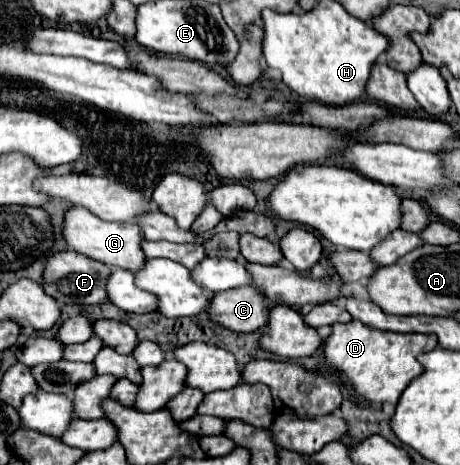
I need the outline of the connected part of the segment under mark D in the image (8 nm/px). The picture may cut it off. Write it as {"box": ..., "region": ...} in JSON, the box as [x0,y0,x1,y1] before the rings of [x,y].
{"box":[323,320,437,404],"region":[[[359,320],[347,324],[333,324],[329,338],[323,342],[323,354],[331,368],[345,374],[353,390],[373,404],[395,404],[405,390],[407,382],[417,378],[423,368],[417,362],[421,352],[431,352],[437,346],[433,334],[397,334],[379,332],[363,326]]]}

